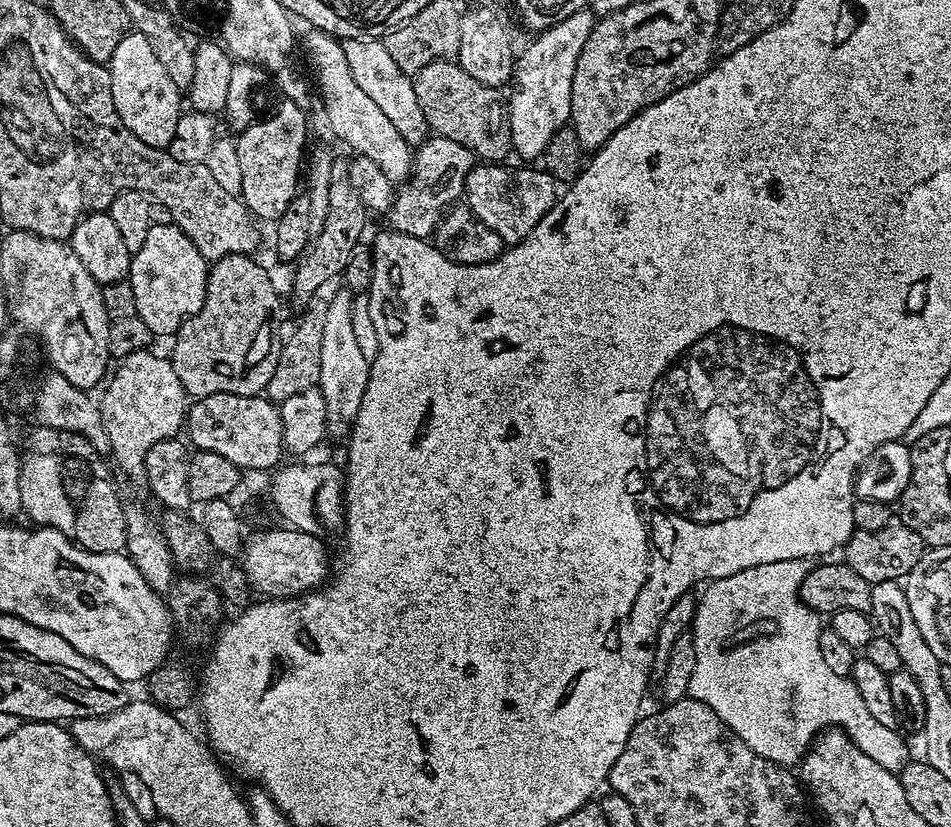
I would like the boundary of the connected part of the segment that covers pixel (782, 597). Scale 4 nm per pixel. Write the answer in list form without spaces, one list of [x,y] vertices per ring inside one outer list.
[[[808,560],[770,562],[762,566],[747,568],[738,574],[730,574],[721,580],[711,581],[703,589],[705,592],[699,593],[696,617],[692,619],[690,625],[694,646],[696,647],[696,661],[694,662],[694,674],[690,674],[688,696],[693,700],[706,702],[706,706],[710,706],[710,710],[714,710],[714,714],[718,714],[718,718],[722,718],[722,722],[726,722],[726,726],[731,728],[734,734],[738,734],[742,738],[742,742],[746,742],[750,746],[750,750],[754,750],[759,756],[765,756],[768,760],[773,760],[775,764],[785,766],[799,765],[817,733],[827,729],[829,726],[839,726],[856,743],[856,747],[861,748],[870,758],[874,758],[874,762],[878,762],[886,770],[899,773],[910,760],[908,748],[904,745],[903,738],[899,736],[899,731],[890,726],[882,726],[882,722],[876,721],[870,715],[870,710],[866,710],[866,702],[862,702],[862,694],[858,694],[858,686],[854,686],[852,679],[834,674],[834,670],[829,670],[826,667],[826,661],[822,659],[822,646],[820,645],[821,617],[813,612],[811,608],[805,606],[804,601],[800,598],[800,587],[806,578],[809,567]]]

